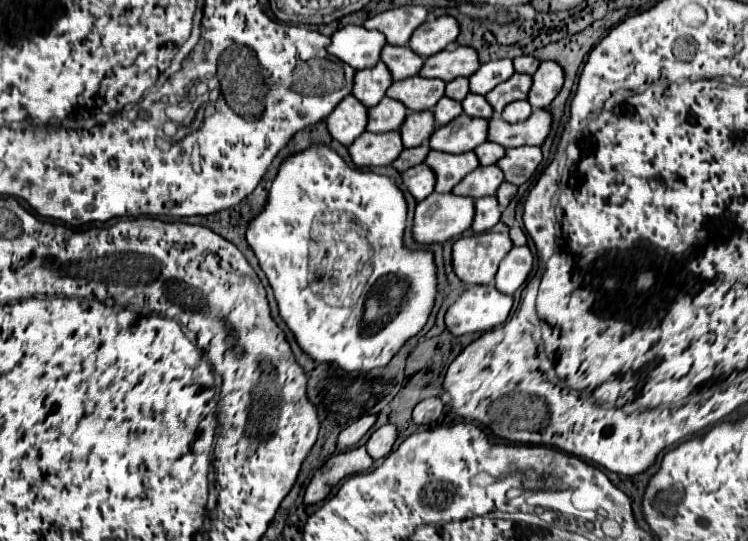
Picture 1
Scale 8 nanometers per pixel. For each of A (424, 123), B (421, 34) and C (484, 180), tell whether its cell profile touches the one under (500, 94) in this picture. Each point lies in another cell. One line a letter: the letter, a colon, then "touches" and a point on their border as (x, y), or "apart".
A: apart
B: apart
C: apart

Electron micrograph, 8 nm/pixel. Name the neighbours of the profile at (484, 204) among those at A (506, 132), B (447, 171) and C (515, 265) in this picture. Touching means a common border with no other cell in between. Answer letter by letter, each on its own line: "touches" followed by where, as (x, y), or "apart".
A: apart
B: apart
C: apart

